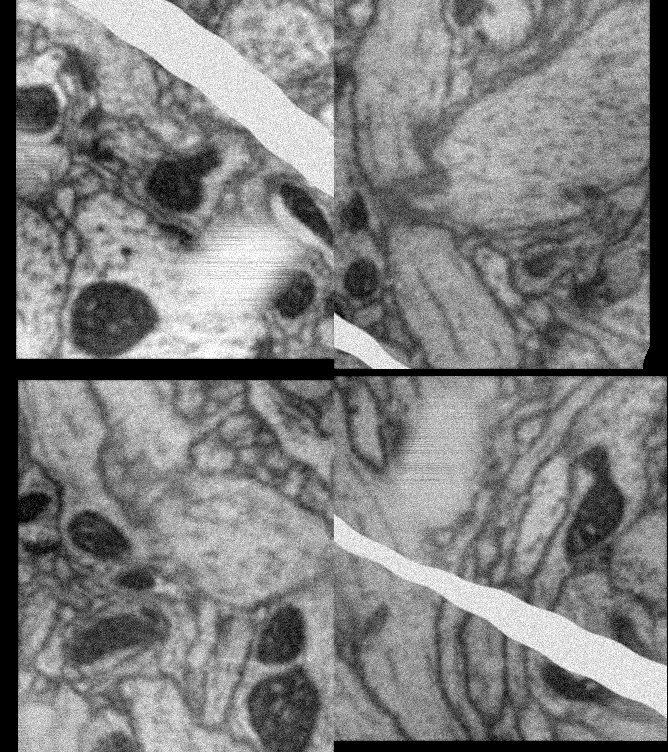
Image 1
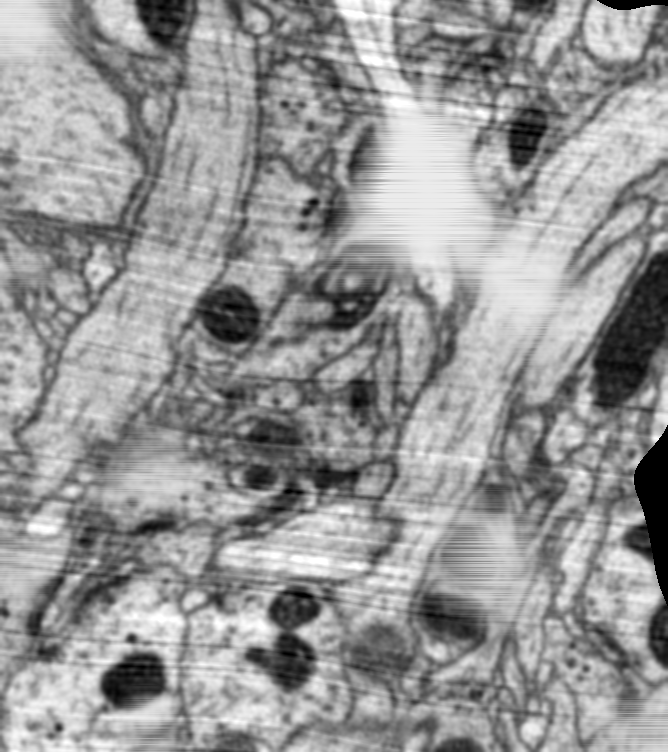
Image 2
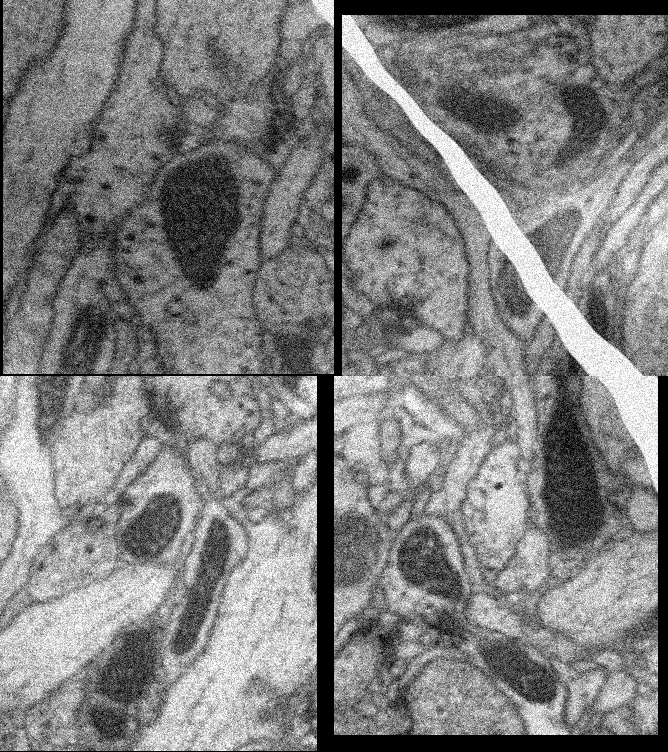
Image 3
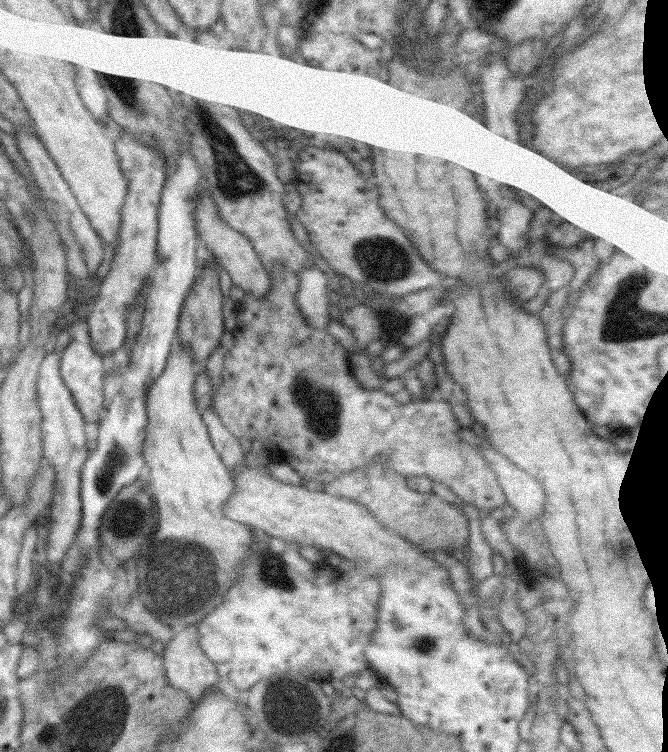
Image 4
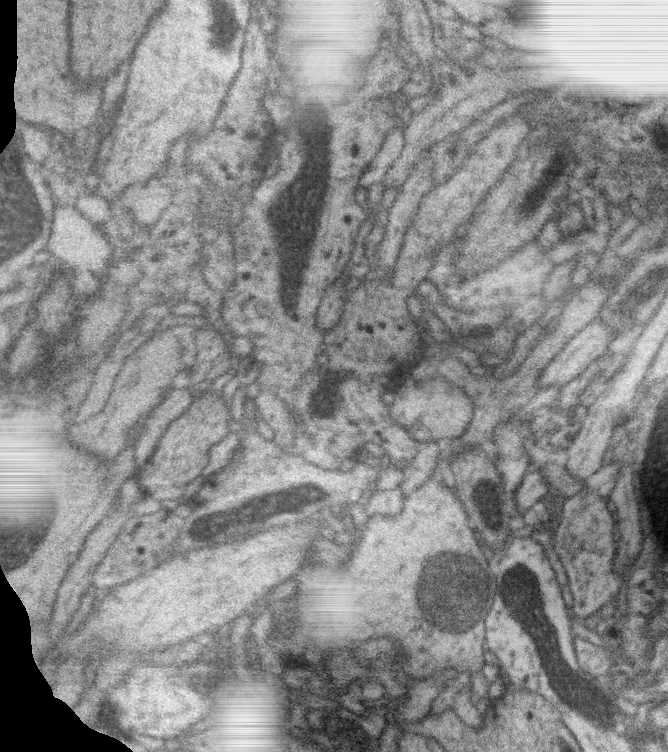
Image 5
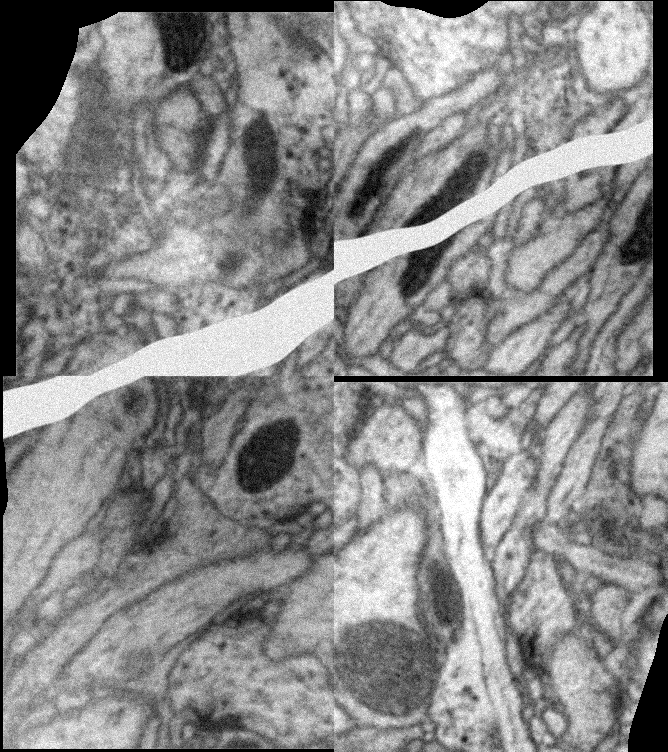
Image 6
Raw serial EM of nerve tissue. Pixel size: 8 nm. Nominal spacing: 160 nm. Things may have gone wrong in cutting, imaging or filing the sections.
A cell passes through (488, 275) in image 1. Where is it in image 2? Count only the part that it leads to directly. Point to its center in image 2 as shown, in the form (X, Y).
(98, 270)

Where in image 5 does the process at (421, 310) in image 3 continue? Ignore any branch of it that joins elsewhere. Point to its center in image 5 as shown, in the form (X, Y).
(516, 284)

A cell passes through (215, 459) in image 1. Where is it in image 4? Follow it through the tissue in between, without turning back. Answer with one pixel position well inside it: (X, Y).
(227, 449)

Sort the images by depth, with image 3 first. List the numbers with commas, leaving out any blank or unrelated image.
3, 5, 6, 4, 2, 1

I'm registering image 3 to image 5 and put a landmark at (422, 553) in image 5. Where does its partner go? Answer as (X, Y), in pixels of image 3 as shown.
(312, 524)

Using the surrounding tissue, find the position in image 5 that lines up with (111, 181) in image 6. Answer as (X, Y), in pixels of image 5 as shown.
(164, 167)

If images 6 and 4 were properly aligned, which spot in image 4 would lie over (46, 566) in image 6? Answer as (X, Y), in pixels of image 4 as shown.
(535, 519)

